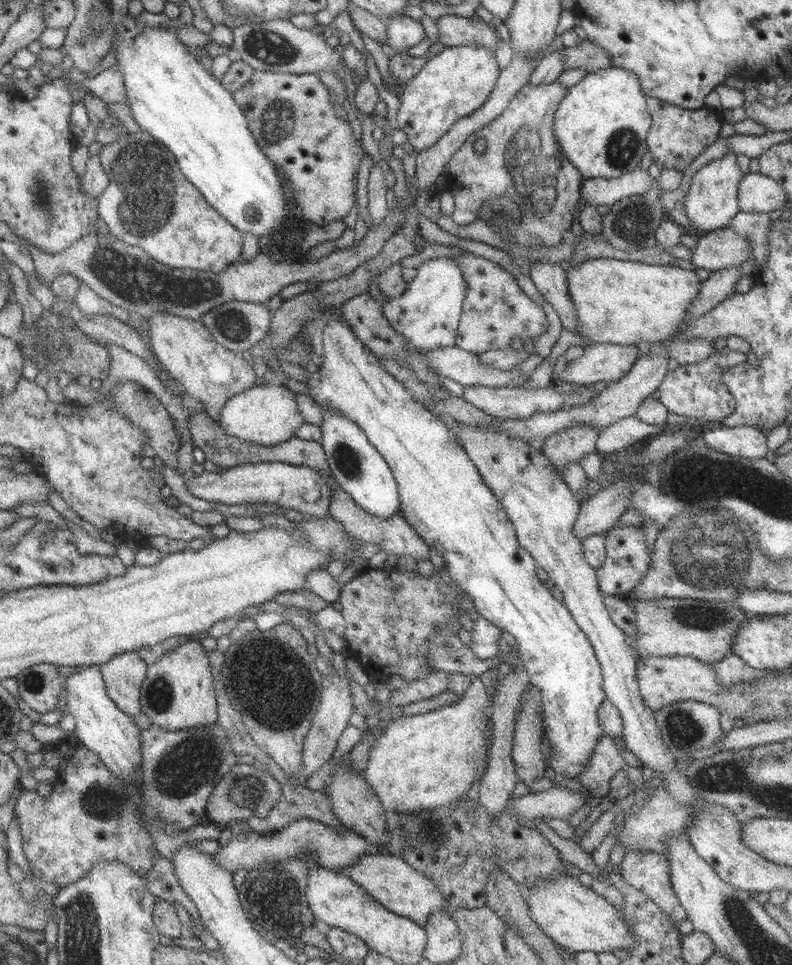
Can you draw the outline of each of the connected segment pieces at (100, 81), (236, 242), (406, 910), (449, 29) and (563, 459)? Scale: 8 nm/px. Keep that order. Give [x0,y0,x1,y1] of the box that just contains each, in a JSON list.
[[79,65,128,105],[97,130,244,272],[341,853,449,927],[436,15,499,52],[542,424,599,472]]

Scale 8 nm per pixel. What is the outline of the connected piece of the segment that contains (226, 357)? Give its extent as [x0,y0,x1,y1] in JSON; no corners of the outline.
[149,312,256,421]

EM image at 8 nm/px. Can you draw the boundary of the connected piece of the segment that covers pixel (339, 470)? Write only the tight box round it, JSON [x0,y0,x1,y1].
[320,408,401,518]

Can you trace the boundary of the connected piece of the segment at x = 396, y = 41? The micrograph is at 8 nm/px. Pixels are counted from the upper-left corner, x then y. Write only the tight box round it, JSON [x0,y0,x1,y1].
[381,15,426,56]

